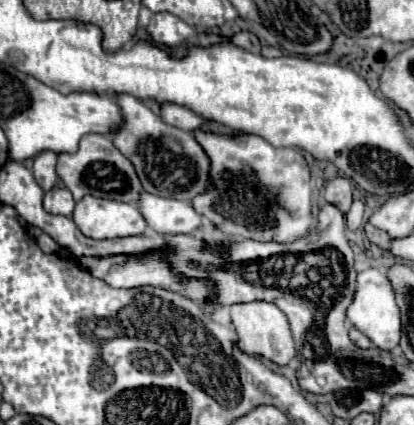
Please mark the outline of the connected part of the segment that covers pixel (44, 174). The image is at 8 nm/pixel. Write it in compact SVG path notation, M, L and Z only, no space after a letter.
M45 151L45 153L39 153L35 157L35 181L45 191L49 191L55 185L55 181L57 181L55 165L57 165L57 153Z

